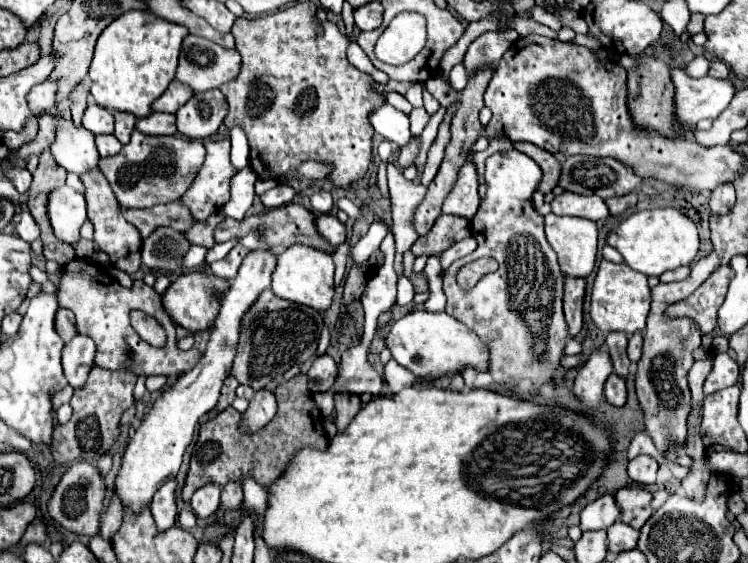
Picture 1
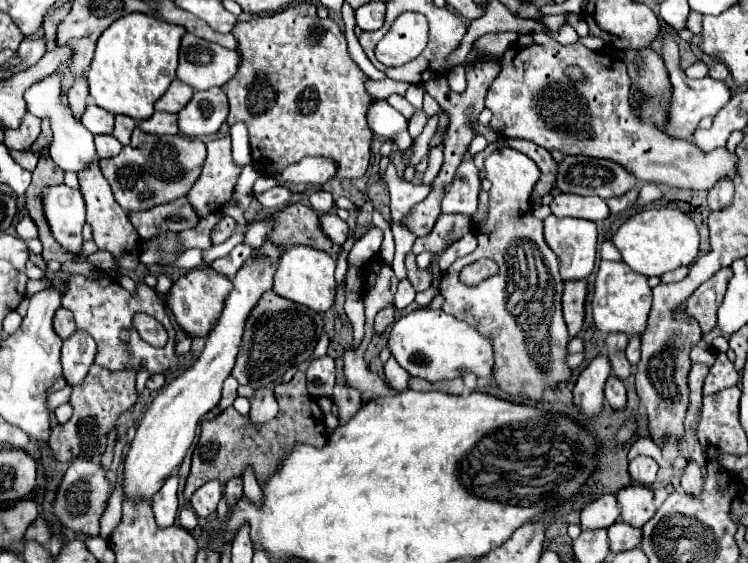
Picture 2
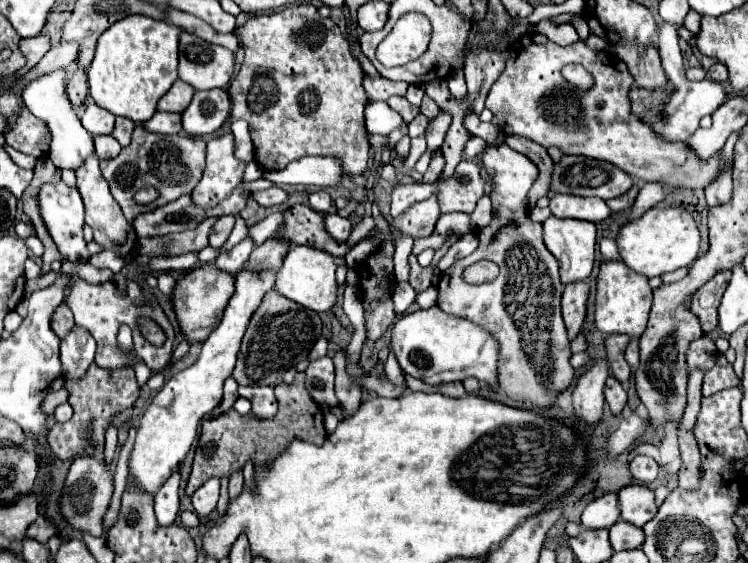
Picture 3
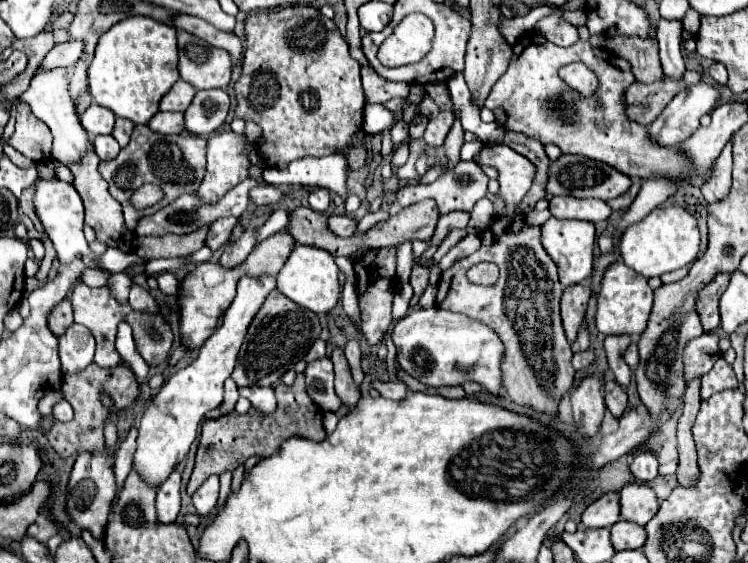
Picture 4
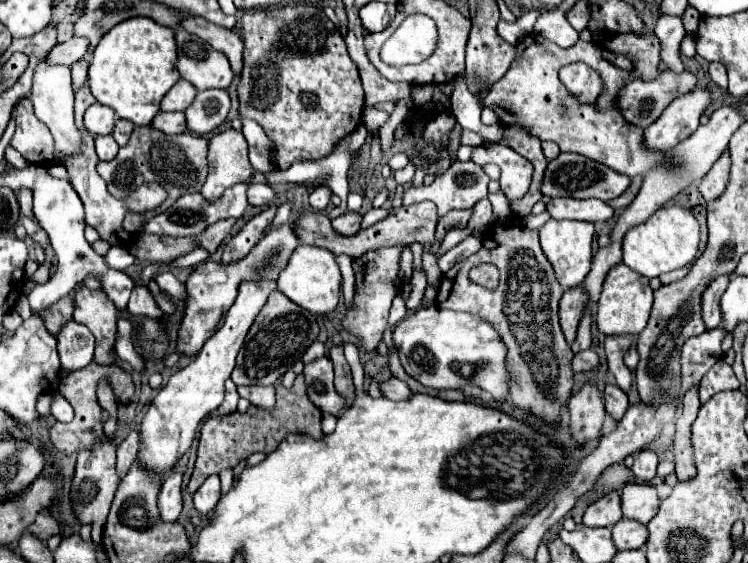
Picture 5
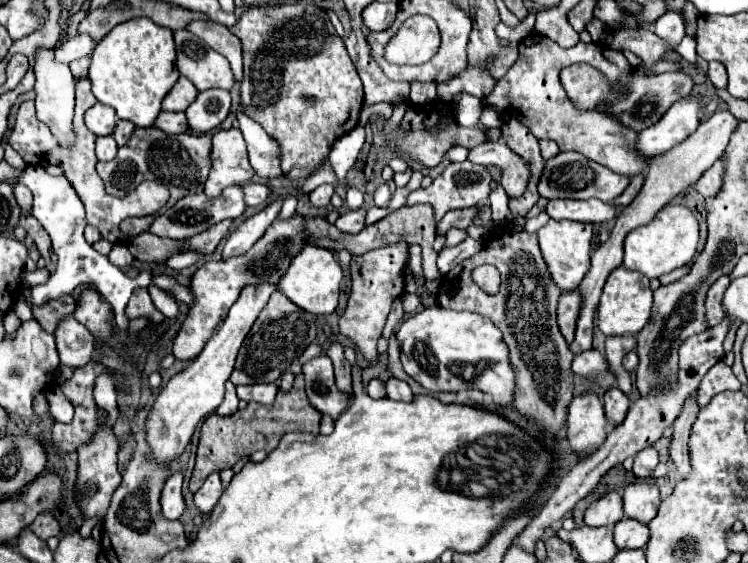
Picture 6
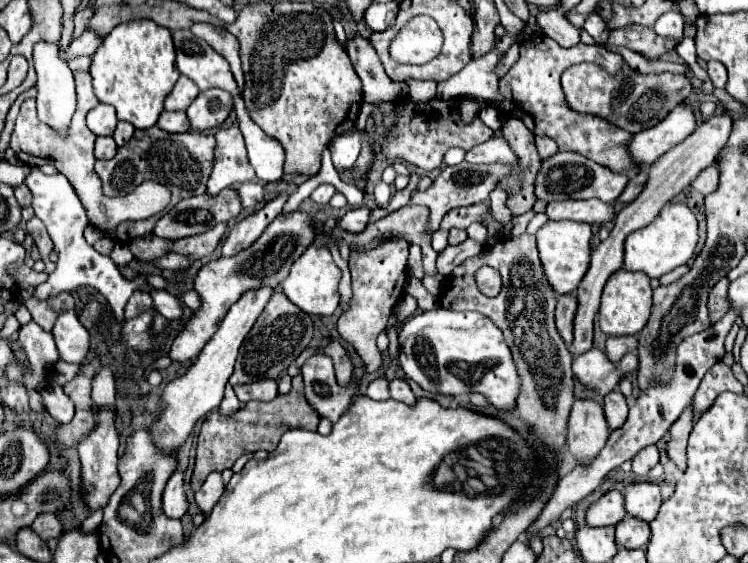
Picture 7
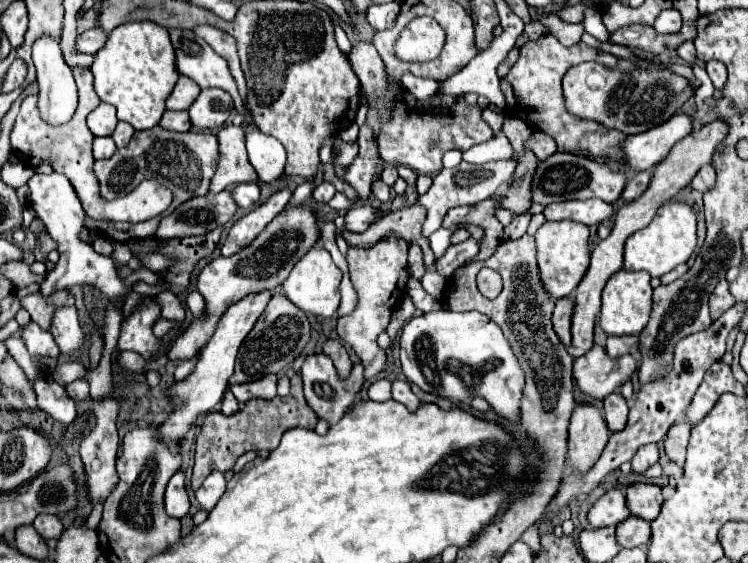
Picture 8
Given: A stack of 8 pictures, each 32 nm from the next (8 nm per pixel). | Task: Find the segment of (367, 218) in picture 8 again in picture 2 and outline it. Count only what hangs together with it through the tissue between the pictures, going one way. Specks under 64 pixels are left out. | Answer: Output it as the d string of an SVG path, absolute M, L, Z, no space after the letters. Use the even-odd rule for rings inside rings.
M328 212L320 216L320 228L322 232L334 242L334 244L344 244L348 238L348 224L344 220L340 220L336 214Z

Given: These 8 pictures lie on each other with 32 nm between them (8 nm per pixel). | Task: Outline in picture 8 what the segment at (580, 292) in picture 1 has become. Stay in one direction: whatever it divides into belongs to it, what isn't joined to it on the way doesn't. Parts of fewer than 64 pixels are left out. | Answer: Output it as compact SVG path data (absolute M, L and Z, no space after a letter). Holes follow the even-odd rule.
M566 296L564 300L556 302L554 316L552 316L554 330L560 336L562 344L566 344L566 346L570 346L570 342L572 342L572 312L574 312L574 300Z

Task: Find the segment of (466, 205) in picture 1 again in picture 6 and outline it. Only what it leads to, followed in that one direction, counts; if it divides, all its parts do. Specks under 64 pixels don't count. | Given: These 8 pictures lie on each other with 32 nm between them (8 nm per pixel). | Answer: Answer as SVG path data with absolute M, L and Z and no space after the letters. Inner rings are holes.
M456 162L456 164L450 164L438 178L434 178L434 182L428 186L428 188L418 188L414 192L408 194L408 204L412 200L416 200L416 204L432 204L434 206L434 214L436 214L436 220L440 220L448 210L456 210L456 208L470 208L470 206L476 206L478 202L486 200L488 194L490 194L490 174L486 172L484 166L478 166L478 164L472 164L472 162Z

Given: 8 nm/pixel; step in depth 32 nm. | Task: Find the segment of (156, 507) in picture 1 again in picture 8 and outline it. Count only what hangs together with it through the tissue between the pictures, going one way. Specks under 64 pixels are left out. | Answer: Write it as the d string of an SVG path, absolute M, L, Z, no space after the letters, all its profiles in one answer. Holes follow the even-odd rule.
M176 472L170 478L170 482L166 486L166 494L164 494L164 508L166 508L166 514L172 518L182 518L188 512L190 500L184 490L184 474L182 472Z

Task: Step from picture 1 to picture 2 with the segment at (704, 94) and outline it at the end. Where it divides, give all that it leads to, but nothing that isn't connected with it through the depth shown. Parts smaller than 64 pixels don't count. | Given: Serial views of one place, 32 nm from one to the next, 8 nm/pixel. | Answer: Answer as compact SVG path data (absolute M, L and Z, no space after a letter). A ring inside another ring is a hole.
M666 30L662 32L662 58L664 64L668 68L670 74L670 82L674 86L674 94L672 94L672 104L670 104L670 122L668 122L668 136L672 138L690 138L698 126L698 122L706 116L714 118L716 112L720 112L720 108L724 108L724 104L728 104L728 100L732 98L732 90L730 86L722 80L712 80L710 76L700 78L700 80L692 80L684 74L684 70L680 70L678 66L678 42L676 42L676 32L674 30Z

